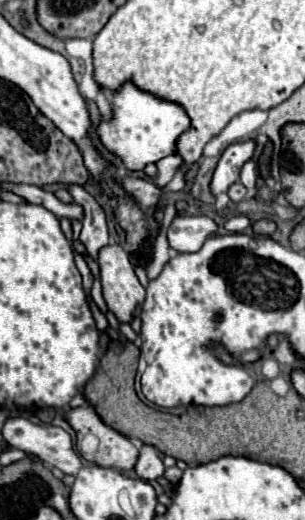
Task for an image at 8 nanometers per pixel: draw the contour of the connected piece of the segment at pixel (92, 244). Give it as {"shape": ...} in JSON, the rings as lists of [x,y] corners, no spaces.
{"shape":[[[70,186],[70,194],[72,194],[74,202],[78,206],[82,206],[82,210],[84,210],[80,242],[86,246],[88,254],[92,258],[96,258],[98,250],[108,244],[108,226],[106,226],[104,210],[82,186]]]}

